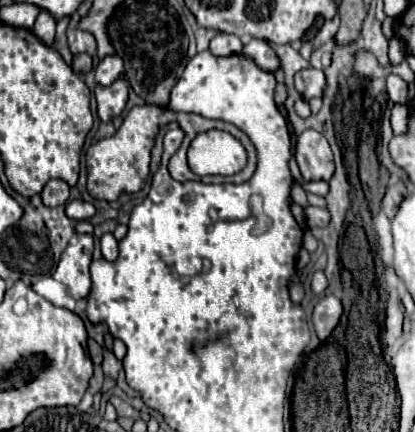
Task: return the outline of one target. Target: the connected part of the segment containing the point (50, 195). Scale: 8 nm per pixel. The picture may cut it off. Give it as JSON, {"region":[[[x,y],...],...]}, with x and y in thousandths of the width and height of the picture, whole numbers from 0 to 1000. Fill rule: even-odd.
{"region":[[[118,417],[99,444],[108,477],[147,477],[166,458],[166,426],[157,417]]]}

